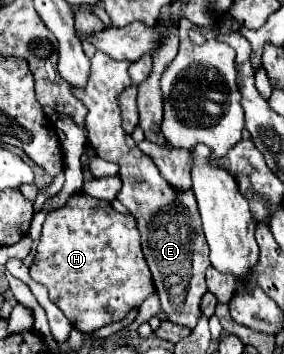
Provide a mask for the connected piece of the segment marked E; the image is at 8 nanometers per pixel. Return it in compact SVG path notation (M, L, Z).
M97 51L91 59L91 75L87 87L83 91L75 89L73 93L89 109L85 117L85 127L91 147L97 151L101 159L119 165L121 189L117 193L117 199L137 219L141 247L153 273L155 289L161 299L161 309L169 315L169 321L193 329L197 319L201 317L201 297L207 293L205 271L211 267L211 261L207 257L207 241L203 237L199 209L195 205L195 195L191 193L191 189L171 189L171 185L163 181L159 169L155 169L153 161L147 155L143 155L143 151L139 151L131 135L127 135L121 129L117 95L132 84L128 68L129 61L115 61L105 53Z

